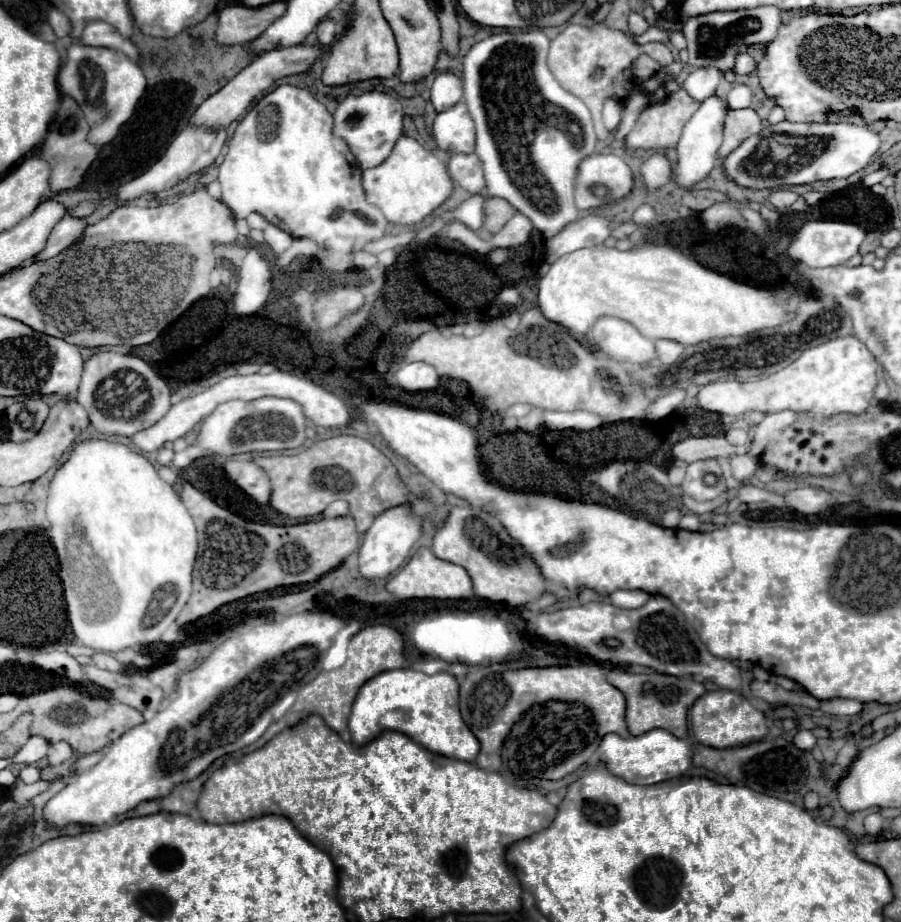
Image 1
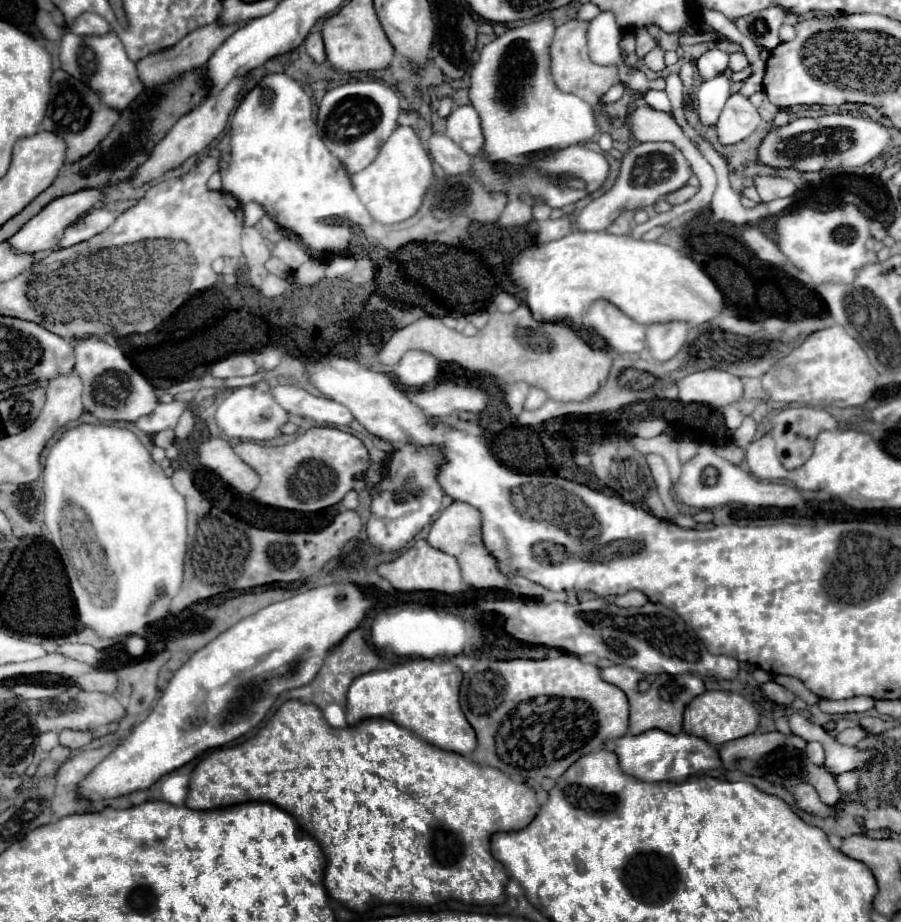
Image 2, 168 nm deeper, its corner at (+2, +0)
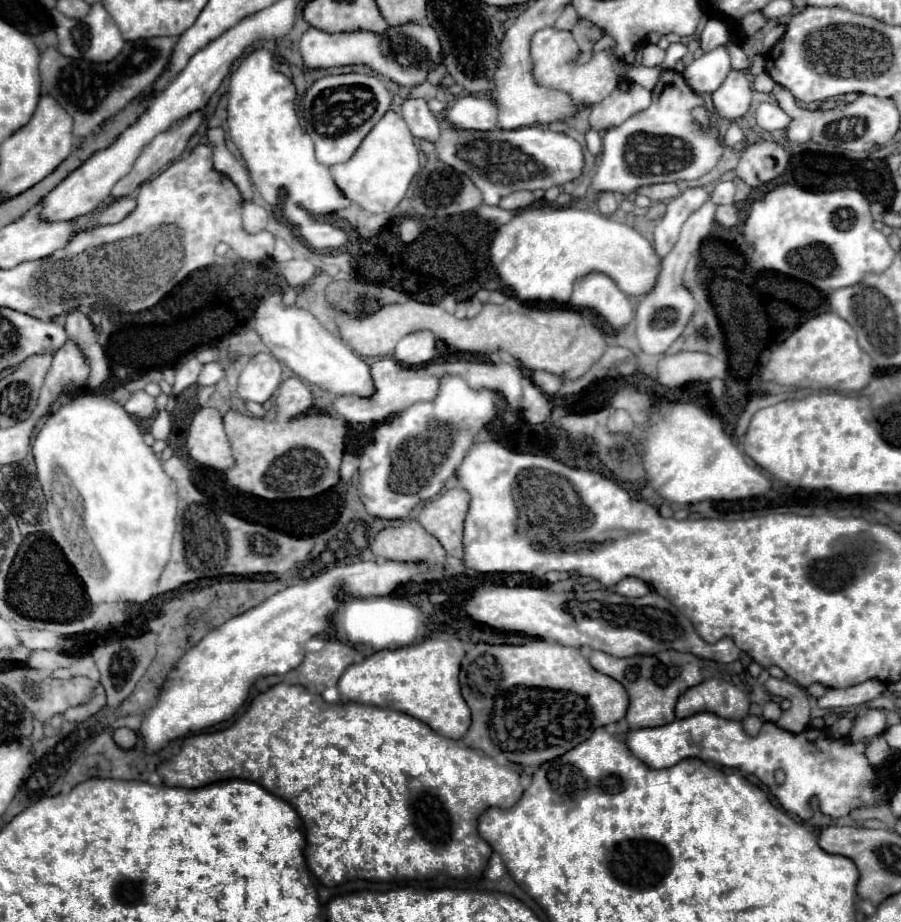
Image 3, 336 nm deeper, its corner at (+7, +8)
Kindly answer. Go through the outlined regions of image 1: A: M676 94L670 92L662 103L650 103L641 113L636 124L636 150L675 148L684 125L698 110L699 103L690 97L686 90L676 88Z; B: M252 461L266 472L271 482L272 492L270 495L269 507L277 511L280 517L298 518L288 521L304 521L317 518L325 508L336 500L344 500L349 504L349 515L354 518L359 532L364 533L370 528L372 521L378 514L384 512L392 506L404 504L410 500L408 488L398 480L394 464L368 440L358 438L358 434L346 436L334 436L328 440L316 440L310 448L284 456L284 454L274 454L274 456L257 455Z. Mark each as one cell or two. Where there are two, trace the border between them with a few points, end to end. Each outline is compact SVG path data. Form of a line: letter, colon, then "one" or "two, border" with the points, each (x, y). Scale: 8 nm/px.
A: one
B: one

